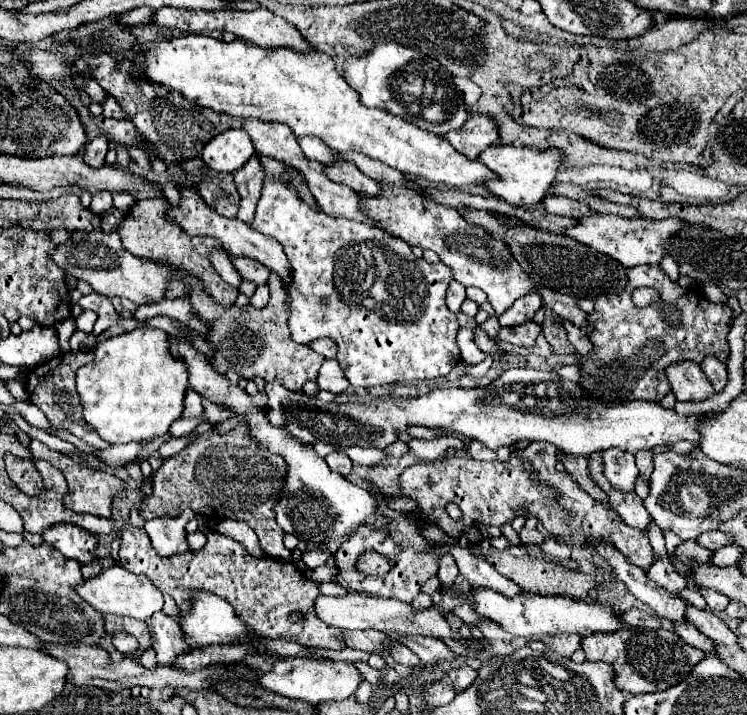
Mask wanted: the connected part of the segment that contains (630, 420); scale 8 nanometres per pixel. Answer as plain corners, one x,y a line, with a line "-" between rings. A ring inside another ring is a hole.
532,368
506,370
486,388
448,388
434,390
420,398
398,402
392,398
378,398
358,406
320,402
312,396
286,390
284,386
270,382
266,382
264,388
268,394
268,418
272,424
286,426
288,430
294,428
294,436
302,438
302,442
326,442
340,448
372,446
382,450
396,442
398,432
404,432
408,424
448,428
472,440
480,440
492,450
520,440
544,440
578,456
588,456
612,446
636,454
638,450
650,450
658,444
670,446
678,440
700,440
696,416
678,416
674,410
666,410
660,404
646,400
602,404
592,398
584,398
584,392
576,382
562,380
556,372
538,372

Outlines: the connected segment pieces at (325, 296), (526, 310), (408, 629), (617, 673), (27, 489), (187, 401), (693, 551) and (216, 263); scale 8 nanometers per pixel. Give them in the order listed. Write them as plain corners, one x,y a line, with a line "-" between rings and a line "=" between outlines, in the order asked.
258,152
256,158
264,168
264,184
252,228
274,236
286,248
288,262
292,264
292,304
288,318
292,340
308,344
314,338
332,338
338,346
336,360
352,386
444,378
462,360
456,344
460,324
456,314
446,308
446,288
452,282
452,272
442,262
430,264
414,256
408,242
386,234
382,228
348,218
334,218
322,212
322,208
310,208
290,184
288,164
=
536,292
522,296
520,300
516,300
516,304
512,304
512,308
508,308
504,314
498,316
498,322
502,327
520,325
534,316
534,312
540,308
540,304
542,304
542,300
=
348,590
346,596
318,596
314,604
316,616
324,620
328,626
342,628
342,630
380,630
380,632
400,632
400,634
424,634
434,638
460,638
448,626
444,614
440,614
434,606
428,610
414,612
406,602
392,600
392,598
378,598
366,596
362,592
=
624,628
614,634
588,634
582,638
582,650
586,660
608,662
614,668
614,684
616,688
642,694
642,692
662,692
670,686
680,684
694,666
706,656
702,650
686,644
672,630
640,630
640,628
=
6,454
4,462
6,462
6,472
10,480
20,488
20,492
24,492
26,496
36,496
38,490
42,488
42,478
34,468
34,462
16,458
12,454
=
188,388
186,396
184,396
184,418
198,418
204,414
204,408
202,408
202,396
198,396
196,392
192,392
=
688,540
688,542
680,542
676,552
674,552
674,558
686,566
692,566
694,562
702,564
702,562
710,562
710,556
712,556
712,550
708,548
702,548
696,540
=
214,248
214,252
210,252
210,262
212,262
212,266
216,268
216,272
218,272
228,284
232,284
234,288
242,282
242,278
238,276
238,272
234,270
234,266
230,264
230,256
228,256
224,250

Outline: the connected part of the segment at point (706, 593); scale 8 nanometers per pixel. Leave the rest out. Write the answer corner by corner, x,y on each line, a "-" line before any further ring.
702,588
700,592
702,592
702,596
704,596
706,602
708,602
708,610
712,610
712,612
722,612
722,610
728,606
728,602
730,602
724,594
720,594
720,592
716,592
716,590

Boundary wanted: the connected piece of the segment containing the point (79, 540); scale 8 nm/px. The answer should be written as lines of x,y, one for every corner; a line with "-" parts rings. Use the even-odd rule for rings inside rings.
58,522
52,524
52,528
48,528
42,534
42,540
46,544
52,544
56,550
60,550
66,558
74,558
80,564
88,564
94,560
94,550
96,550
96,536
90,534
88,530
74,526
74,524
66,524
66,522

